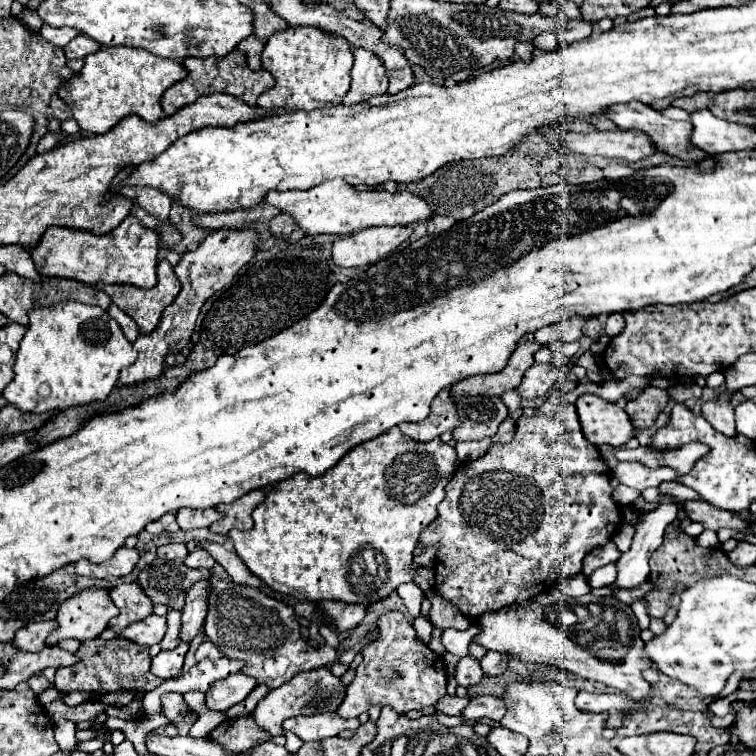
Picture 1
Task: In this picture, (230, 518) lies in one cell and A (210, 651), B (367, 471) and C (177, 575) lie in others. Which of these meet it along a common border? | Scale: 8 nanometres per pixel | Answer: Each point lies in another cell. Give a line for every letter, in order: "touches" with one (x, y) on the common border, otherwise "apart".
A: apart
B: touches (252, 518)
C: apart

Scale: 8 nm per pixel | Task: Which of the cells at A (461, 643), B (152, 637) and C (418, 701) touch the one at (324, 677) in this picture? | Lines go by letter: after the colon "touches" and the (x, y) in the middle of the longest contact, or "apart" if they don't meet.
A: apart
B: apart
C: touches (343, 700)

